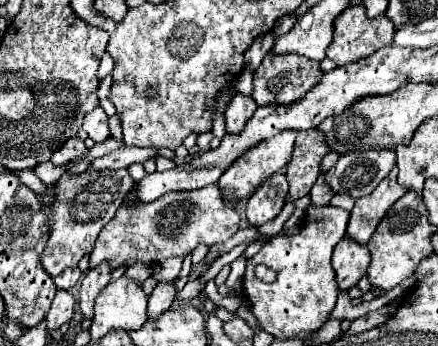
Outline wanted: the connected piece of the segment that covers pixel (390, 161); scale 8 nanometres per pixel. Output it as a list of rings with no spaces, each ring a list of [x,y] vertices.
[[[366,149],[342,155],[326,173],[326,181],[336,193],[348,193],[352,199],[370,195],[376,185],[396,165],[392,149]]]

